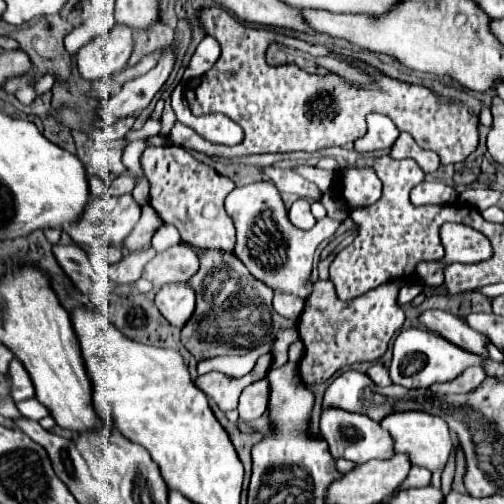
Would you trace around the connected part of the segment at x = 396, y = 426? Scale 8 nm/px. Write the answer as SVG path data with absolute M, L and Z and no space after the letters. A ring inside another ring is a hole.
M403 411L403 413L391 413L391 417L383 417L381 427L391 433L395 453L409 453L409 457L415 465L431 469L433 471L431 486L441 490L441 471L451 453L451 439L449 439L447 423L441 417L431 415L431 413Z

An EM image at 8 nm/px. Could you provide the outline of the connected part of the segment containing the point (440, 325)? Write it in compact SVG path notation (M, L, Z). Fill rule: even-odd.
M427 309L427 311L419 311L419 321L443 335L447 341L471 351L471 353L479 353L479 355L487 355L485 353L485 343L487 343L487 337L473 331L465 321L461 321L459 317L447 313L447 311L437 311L437 309Z

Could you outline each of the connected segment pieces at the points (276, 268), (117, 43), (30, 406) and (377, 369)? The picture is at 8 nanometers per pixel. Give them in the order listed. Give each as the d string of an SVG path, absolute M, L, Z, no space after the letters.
M267 181L235 187L225 199L225 209L235 223L235 255L239 257L239 261L243 261L249 273L255 279L263 281L273 291L307 299L311 295L311 285L313 285L311 267L313 267L315 249L323 239L335 233L339 221L323 217L317 221L313 229L307 231L297 229L287 217L285 203L277 187Z
M113 25L103 37L93 37L77 53L77 67L83 79L99 81L123 69L131 55L133 29L127 25Z
M37 399L19 401L19 403L17 403L17 409L19 409L19 413L21 413L23 417L27 417L27 419L35 419L35 421L39 421L39 419L43 419L43 417L49 415L47 407L41 405Z
M377 363L377 365L373 365L369 371L367 371L367 375L379 385L379 387L385 387L385 385L393 385L391 383L391 377L389 377L389 373L387 373L387 369L381 365L381 363Z

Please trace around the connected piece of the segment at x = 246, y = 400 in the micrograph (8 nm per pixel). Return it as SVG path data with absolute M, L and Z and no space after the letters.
M265 379L251 383L247 389L243 389L239 397L239 407L237 407L241 421L251 423L259 419L267 411L267 397L269 397L269 387Z

